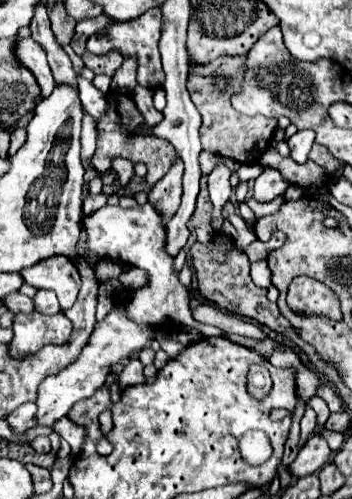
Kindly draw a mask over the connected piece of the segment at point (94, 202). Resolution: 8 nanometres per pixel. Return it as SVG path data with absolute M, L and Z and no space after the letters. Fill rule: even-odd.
M88 193L86 195L86 199L84 199L84 213L90 213L92 209L100 209L100 207L104 207L106 205L106 195L104 193L98 193L98 195L92 195L92 193Z

